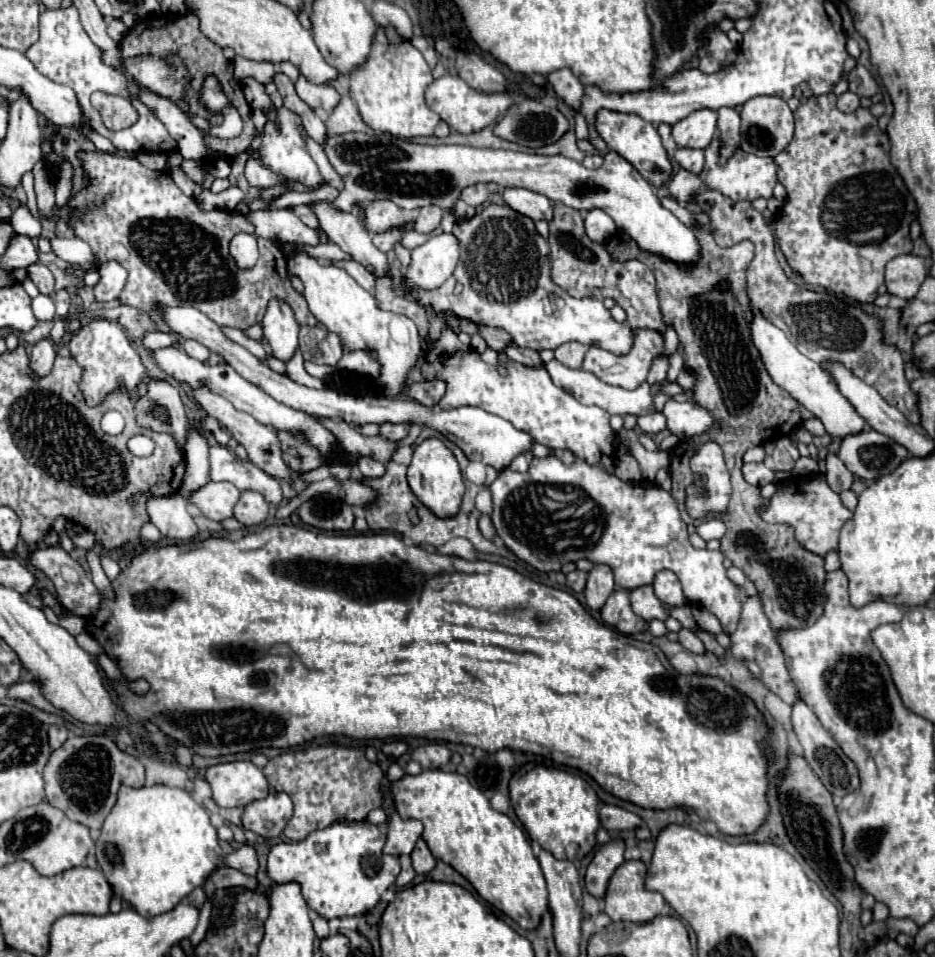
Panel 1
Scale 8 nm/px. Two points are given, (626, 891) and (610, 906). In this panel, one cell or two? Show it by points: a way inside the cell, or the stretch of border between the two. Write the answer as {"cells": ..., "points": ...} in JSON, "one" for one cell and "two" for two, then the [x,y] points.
{"cells":"one","points":[[621,901]]}

